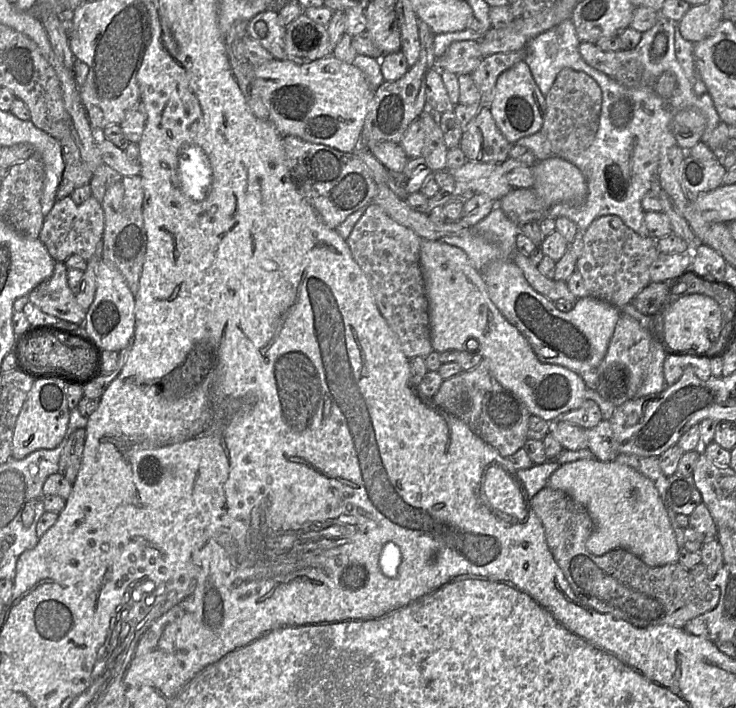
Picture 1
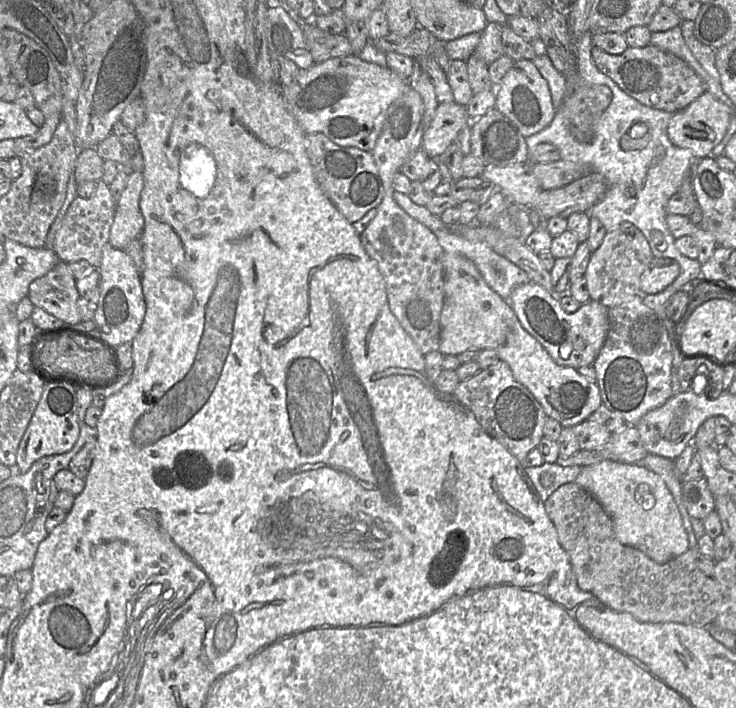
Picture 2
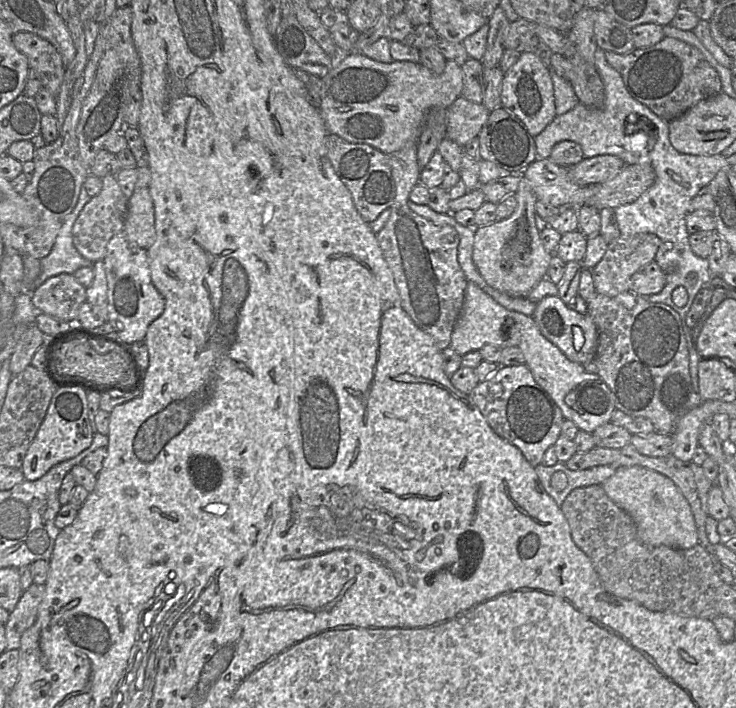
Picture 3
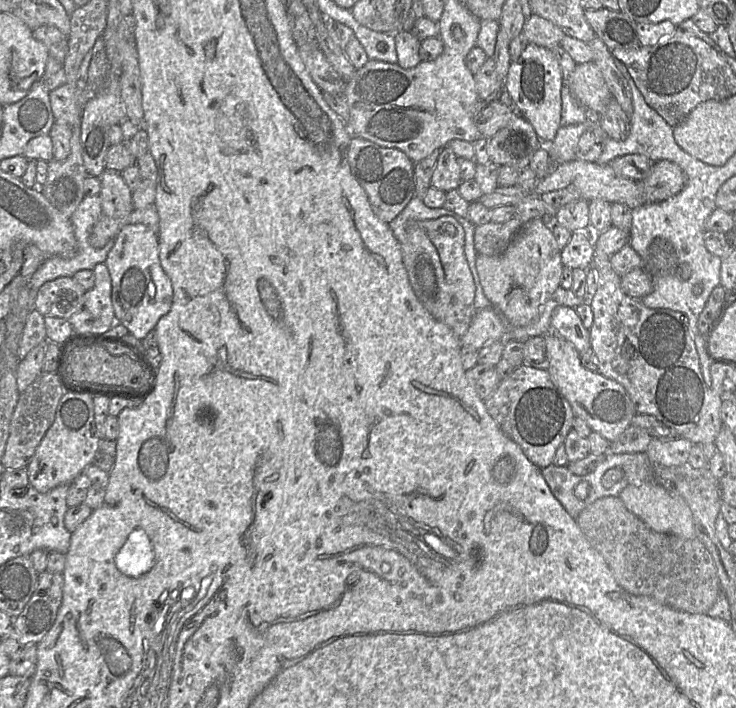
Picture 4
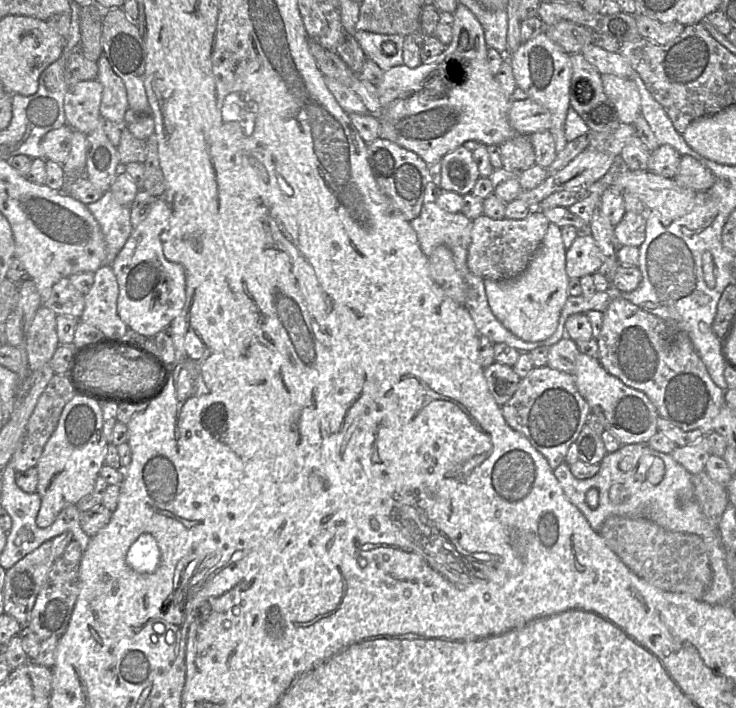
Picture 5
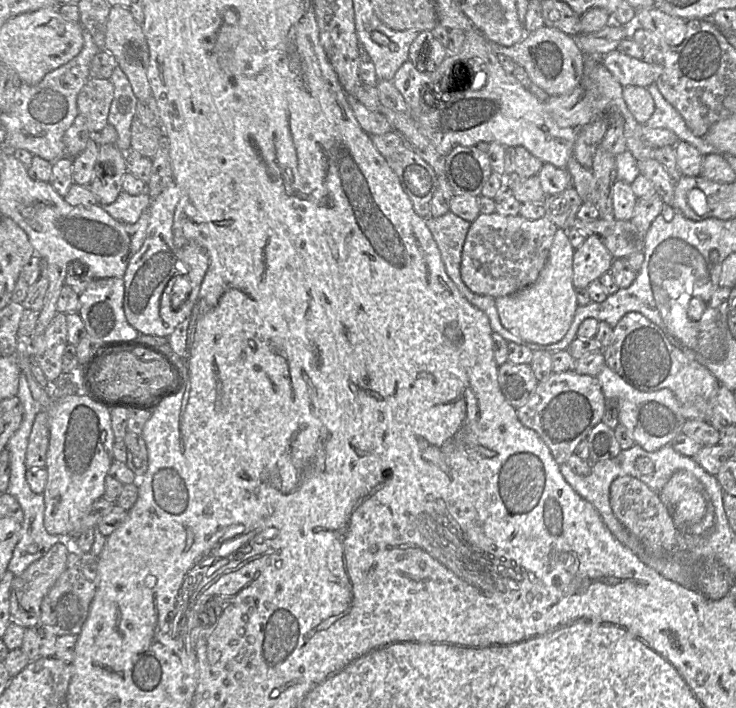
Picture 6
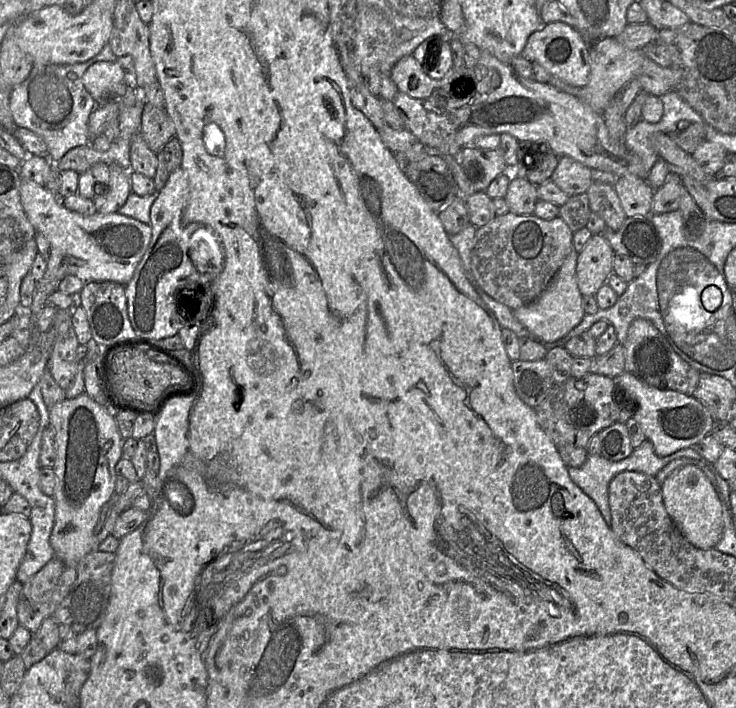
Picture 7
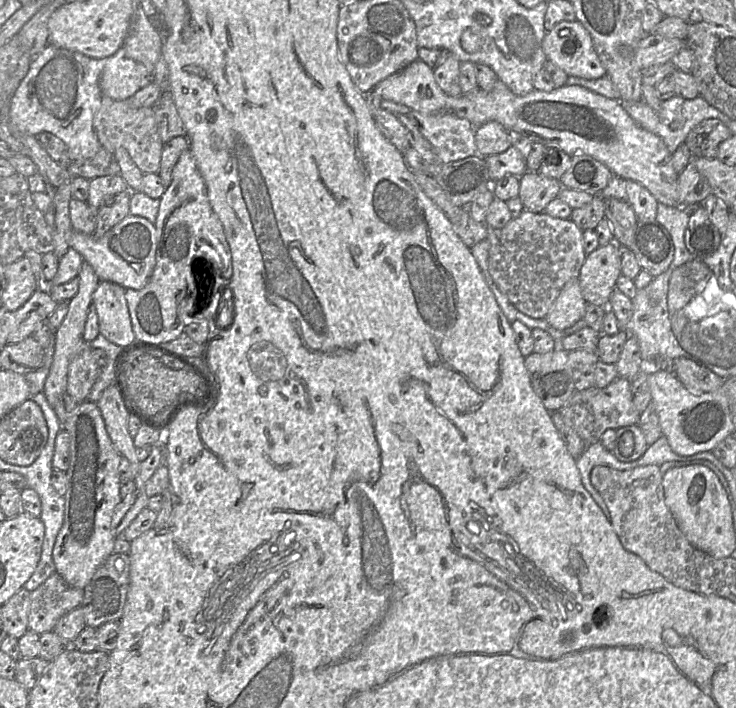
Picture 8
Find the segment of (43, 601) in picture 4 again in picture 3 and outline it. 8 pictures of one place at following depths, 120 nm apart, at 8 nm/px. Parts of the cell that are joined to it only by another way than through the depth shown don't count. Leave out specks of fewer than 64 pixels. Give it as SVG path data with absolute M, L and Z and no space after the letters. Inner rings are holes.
M32 584L18 601L16 607L9 613L5 623L6 651L20 648L22 634L36 621L38 607L45 594L44 584Z

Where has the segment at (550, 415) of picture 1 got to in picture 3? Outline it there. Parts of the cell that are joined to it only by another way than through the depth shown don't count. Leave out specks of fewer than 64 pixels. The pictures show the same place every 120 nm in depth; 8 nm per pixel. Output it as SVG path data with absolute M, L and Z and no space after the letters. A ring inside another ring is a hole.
M468 281L462 310L451 334L450 348L462 356L485 345L518 347L534 380L556 402L564 419L573 421L579 429L592 433L611 421L616 409L613 394L598 374L588 373L581 364L570 361L541 334L531 316L504 308L475 283Z

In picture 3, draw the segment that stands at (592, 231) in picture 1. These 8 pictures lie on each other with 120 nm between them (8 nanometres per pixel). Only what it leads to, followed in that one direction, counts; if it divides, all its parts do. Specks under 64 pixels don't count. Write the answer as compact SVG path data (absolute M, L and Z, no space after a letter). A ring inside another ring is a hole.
M639 233L630 237L620 236L608 243L602 259L591 269L595 292L610 297L628 292L631 276L654 260L658 245L658 238L648 233Z

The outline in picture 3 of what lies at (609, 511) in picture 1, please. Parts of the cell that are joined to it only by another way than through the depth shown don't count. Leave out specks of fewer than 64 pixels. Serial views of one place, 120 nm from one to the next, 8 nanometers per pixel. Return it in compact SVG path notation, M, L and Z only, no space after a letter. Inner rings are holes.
M623 466L617 468L601 486L608 497L632 517L638 537L644 543L677 549L690 549L699 544L691 507L667 476L642 466Z

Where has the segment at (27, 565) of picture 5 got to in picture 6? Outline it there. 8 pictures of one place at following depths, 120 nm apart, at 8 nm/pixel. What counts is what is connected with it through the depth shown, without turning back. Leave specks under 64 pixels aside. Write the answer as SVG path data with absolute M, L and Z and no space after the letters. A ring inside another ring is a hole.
M58 542L43 557L30 564L24 572L14 576L10 586L11 621L24 628L39 625L42 600L66 569L67 557L71 550L73 548L69 543Z

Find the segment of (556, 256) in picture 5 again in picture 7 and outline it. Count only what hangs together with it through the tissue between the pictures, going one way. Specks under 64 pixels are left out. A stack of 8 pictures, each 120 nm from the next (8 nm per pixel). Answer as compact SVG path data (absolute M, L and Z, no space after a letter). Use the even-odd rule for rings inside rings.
M574 249L565 258L559 270L542 294L532 303L512 310L514 317L533 336L545 341L555 342L566 336L585 316L582 307L583 295L579 291L576 279L576 263L578 252Z

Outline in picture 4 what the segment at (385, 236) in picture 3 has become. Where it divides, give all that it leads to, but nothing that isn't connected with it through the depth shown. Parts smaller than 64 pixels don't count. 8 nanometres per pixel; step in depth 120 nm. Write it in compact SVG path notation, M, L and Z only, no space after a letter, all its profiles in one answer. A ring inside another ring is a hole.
M449 216L409 220L405 225L405 242L399 243L416 298L433 318L447 325L460 338L471 323L475 299L475 284L464 255L462 226Z

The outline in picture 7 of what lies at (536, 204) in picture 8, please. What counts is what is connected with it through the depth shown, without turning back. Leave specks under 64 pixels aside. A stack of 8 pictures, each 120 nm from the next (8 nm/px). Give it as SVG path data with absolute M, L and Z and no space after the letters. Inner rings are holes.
M513 176L503 199L506 201L510 213L532 215L535 205L539 201L537 186L524 177Z

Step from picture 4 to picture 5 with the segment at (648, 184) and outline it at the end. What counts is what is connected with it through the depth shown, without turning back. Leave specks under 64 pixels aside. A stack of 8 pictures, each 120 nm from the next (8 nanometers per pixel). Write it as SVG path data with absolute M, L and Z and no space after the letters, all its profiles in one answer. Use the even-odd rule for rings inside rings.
M682 155L679 171L673 179L679 186L695 191L706 191L717 181L710 169L688 155Z

